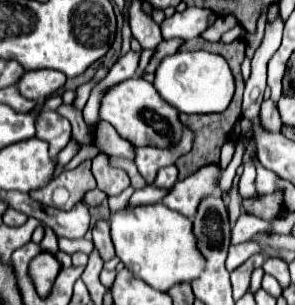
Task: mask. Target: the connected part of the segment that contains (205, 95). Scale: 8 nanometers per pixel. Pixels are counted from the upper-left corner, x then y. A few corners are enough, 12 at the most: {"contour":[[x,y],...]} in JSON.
{"contour":[[176,52],[154,70],[184,114],[228,108],[234,78],[212,52]]}

